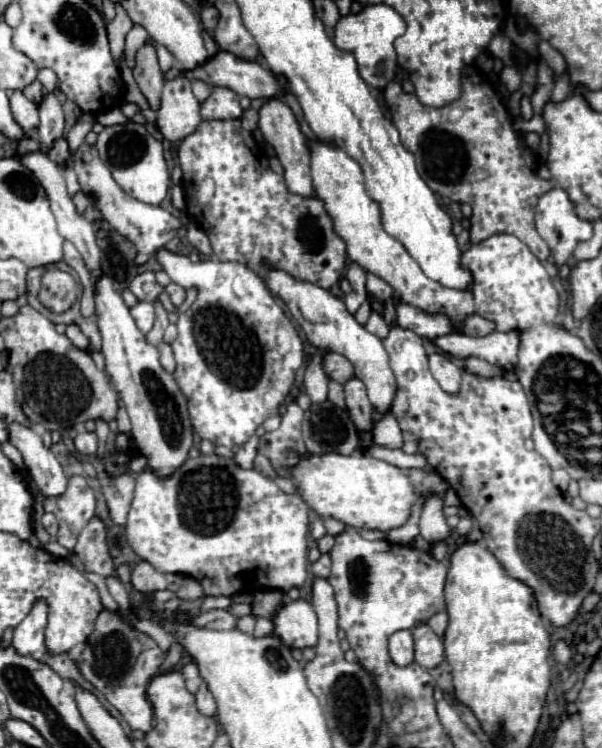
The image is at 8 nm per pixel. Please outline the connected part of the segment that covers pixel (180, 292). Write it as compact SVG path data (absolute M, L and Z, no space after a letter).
M168 284L164 290L168 292L174 306L180 306L184 302L184 298L186 298L186 290L182 286L178 286L178 284Z

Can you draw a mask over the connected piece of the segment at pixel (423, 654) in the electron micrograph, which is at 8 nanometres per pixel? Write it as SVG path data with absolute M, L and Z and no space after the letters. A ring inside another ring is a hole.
M416 622L416 626L412 626L410 632L414 638L414 660L424 668L438 666L444 660L442 638L438 640L432 628L424 622Z

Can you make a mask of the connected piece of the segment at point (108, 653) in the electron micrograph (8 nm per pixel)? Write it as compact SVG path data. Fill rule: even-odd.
M102 610L96 618L94 630L86 642L86 648L76 658L82 676L106 696L106 700L124 716L132 730L150 732L152 730L152 704L146 696L148 682L160 674L164 662L164 652L148 636L126 624L118 612Z

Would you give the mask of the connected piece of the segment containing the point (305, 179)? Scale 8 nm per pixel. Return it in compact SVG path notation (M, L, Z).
M272 98L268 100L262 108L260 108L260 122L258 122L260 132L264 134L264 140L276 150L276 156L284 168L284 180L286 180L286 188L292 194L300 194L300 196L312 196L312 178L310 178L310 152L308 152L308 140L304 138L304 134L300 132L300 124L296 120L296 116L292 114L292 110L286 106L284 100L280 98Z

